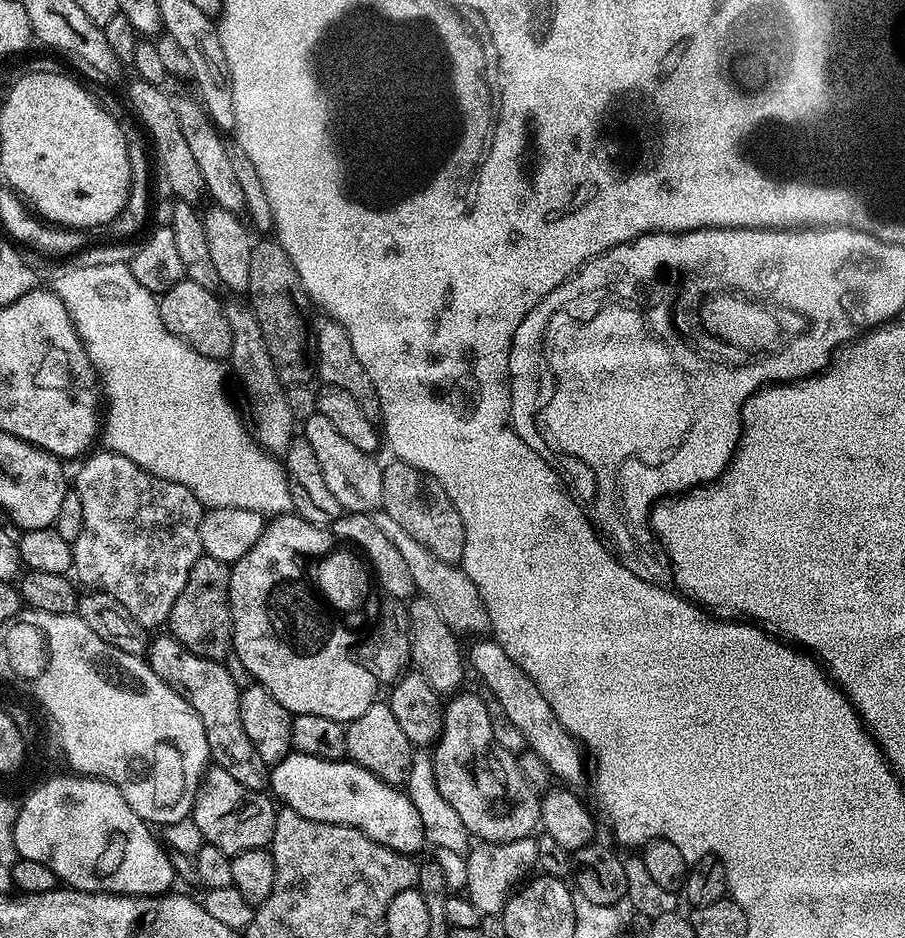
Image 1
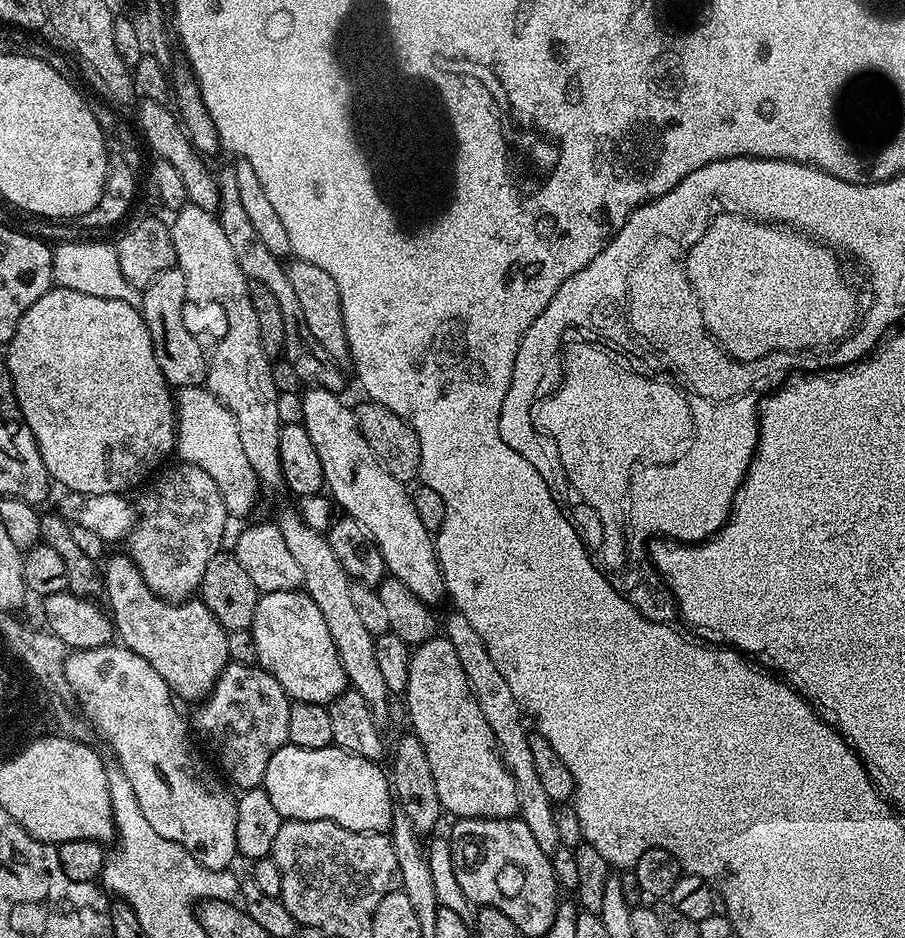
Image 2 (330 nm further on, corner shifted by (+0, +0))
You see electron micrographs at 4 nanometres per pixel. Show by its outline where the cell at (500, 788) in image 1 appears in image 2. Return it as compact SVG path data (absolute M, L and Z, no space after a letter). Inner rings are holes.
M437 634L433 640L422 642L411 649L410 678L402 696L407 705L407 723L422 742L426 759L430 761L441 809L445 813L453 812L453 817L474 820L515 817L520 811L518 786L514 786L514 778L510 770L506 770L500 751L496 749L490 722L486 722L478 702L472 696L472 688L458 662L458 650L454 650L454 646L450 646L443 635Z

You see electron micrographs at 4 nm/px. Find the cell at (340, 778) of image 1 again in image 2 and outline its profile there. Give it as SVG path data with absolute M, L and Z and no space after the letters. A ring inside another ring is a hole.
M287 743L270 758L262 787L284 820L329 820L346 830L387 833L392 827L394 797L389 773L380 767L375 760L358 758L335 746L306 750Z

